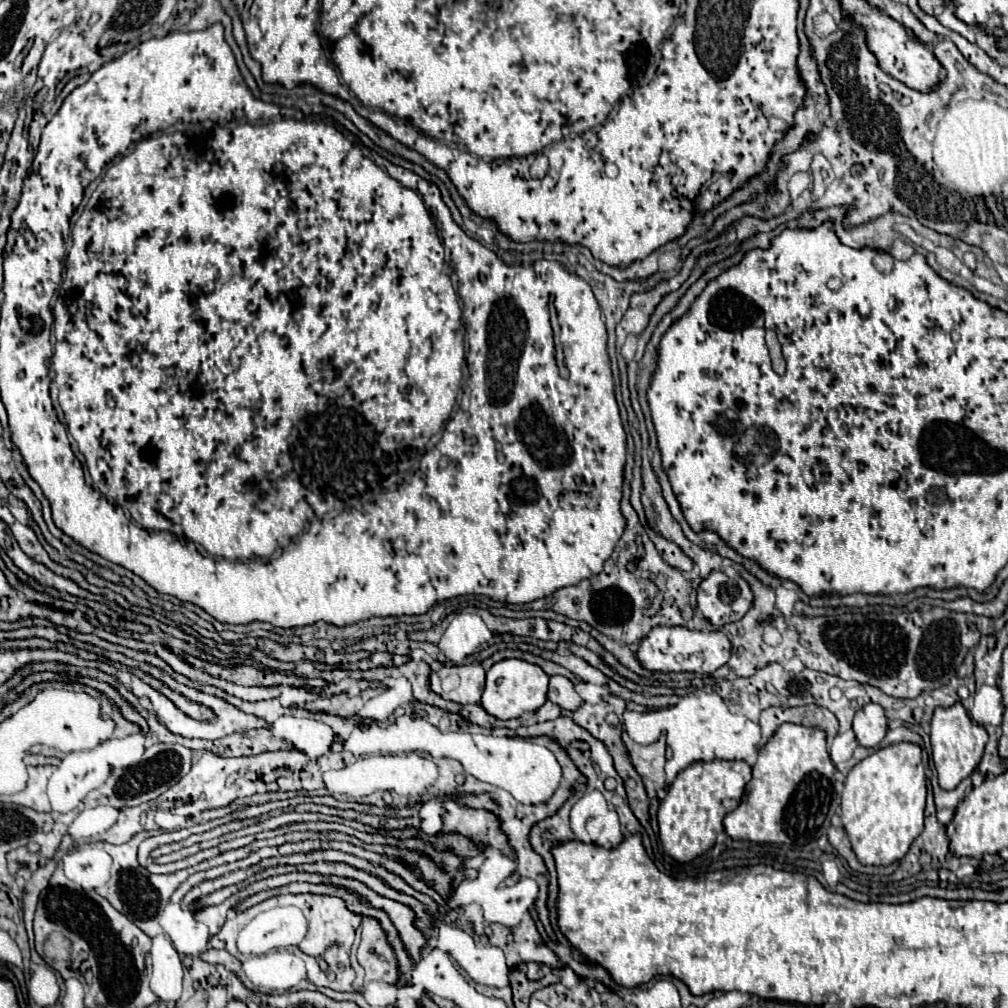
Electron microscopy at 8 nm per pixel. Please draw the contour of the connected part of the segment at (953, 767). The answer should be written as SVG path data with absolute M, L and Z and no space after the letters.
M955 703L951 707L937 707L931 719L929 735L931 735L933 763L939 773L941 789L955 789L965 777L969 777L977 769L983 757L983 747L989 737L985 727L975 723L961 703Z

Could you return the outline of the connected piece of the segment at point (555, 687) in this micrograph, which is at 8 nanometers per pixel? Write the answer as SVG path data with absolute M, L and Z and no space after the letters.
M553 675L549 679L547 697L549 697L549 701L557 703L561 709L569 709L569 711L577 709L583 703L581 697L577 695L577 691L573 689L573 683L563 675Z

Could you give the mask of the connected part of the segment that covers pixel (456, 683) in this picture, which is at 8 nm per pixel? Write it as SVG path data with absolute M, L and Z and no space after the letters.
M479 663L469 665L441 665L441 669L431 671L431 691L441 695L447 701L455 701L461 705L479 703L483 685L485 685L485 669Z

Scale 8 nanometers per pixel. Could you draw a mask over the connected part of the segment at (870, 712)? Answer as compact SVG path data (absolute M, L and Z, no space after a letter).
M867 703L861 707L853 719L853 731L859 745L877 747L887 733L887 717L883 707L877 703Z

